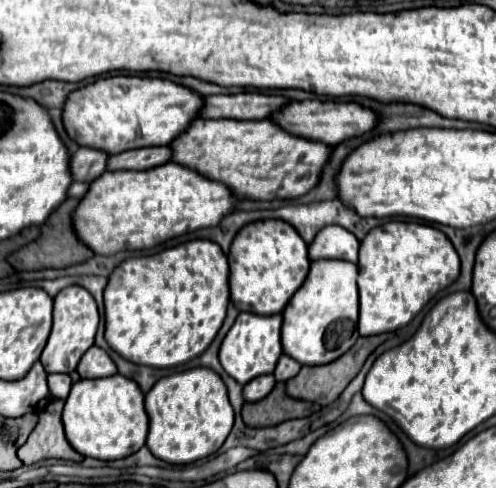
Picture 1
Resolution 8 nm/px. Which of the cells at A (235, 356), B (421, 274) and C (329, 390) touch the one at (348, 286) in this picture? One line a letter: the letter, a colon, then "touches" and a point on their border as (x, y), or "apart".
A: touches (279, 335)
B: touches (358, 300)
C: touches (333, 360)

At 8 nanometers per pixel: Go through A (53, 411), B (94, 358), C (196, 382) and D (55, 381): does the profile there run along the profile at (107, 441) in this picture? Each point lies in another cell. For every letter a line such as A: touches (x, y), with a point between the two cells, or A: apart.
A: touches (65, 434)
B: touches (100, 377)
C: touches (147, 419)
D: touches (69, 391)

